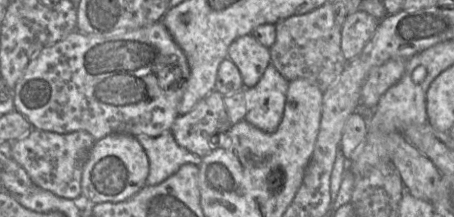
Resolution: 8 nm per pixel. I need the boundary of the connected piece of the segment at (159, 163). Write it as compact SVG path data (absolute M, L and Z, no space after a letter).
M171 131L160 136L135 136L144 148L149 160L149 174L146 186L160 184L187 163L199 166L202 158L181 147Z

